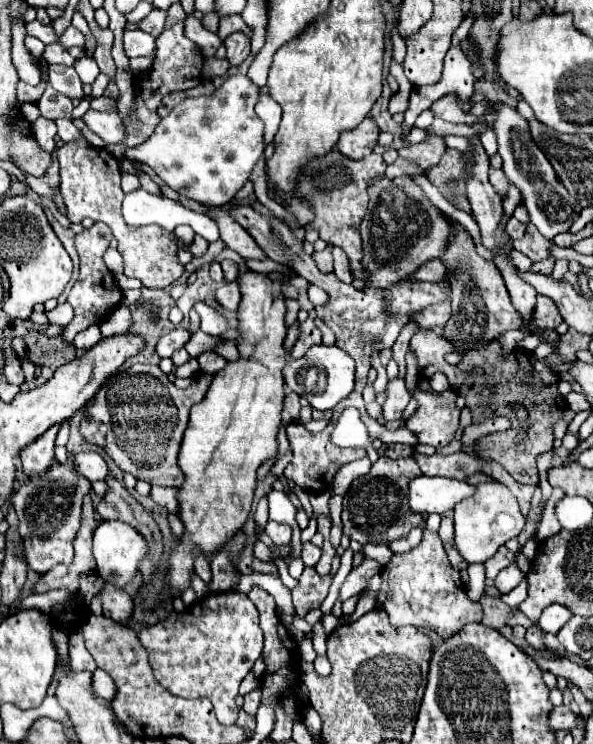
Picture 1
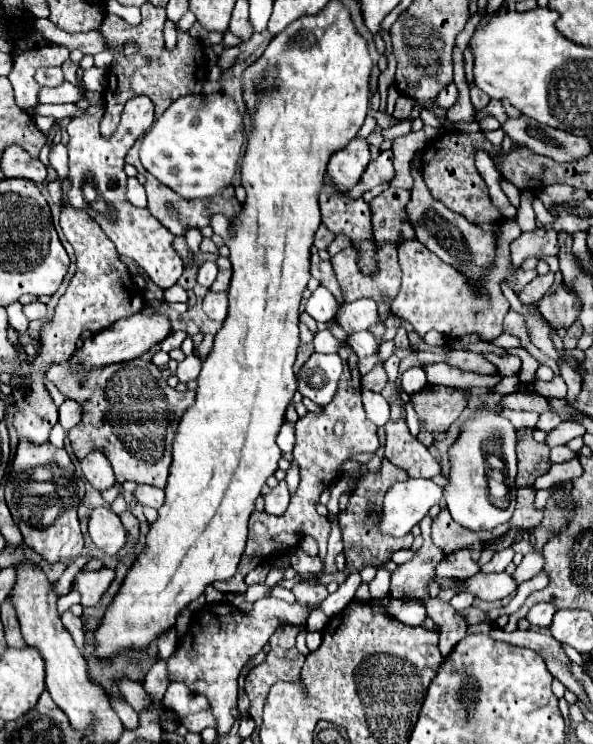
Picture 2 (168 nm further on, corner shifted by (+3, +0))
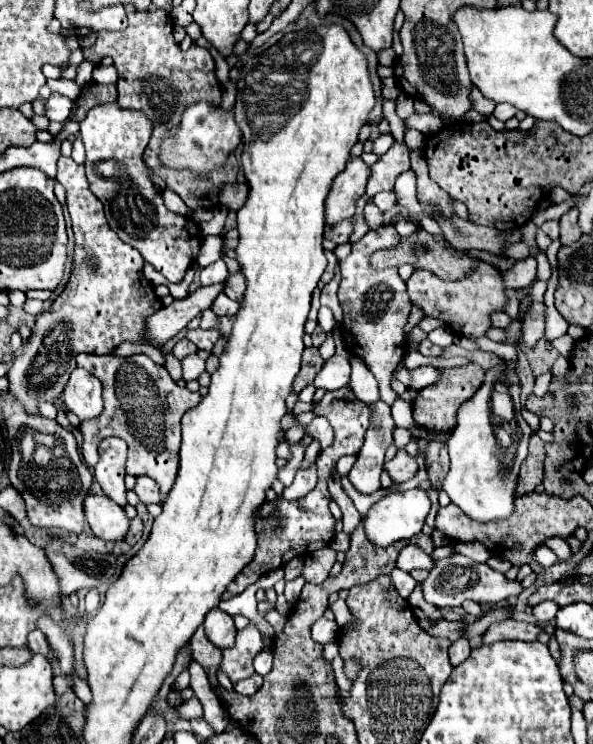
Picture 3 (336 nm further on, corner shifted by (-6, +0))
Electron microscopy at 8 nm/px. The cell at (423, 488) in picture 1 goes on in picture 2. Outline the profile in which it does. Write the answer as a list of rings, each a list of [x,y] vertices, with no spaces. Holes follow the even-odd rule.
[[[406,479],[394,483],[386,491],[382,503],[382,535],[404,537],[430,511],[430,507],[440,501],[442,487],[432,479]]]

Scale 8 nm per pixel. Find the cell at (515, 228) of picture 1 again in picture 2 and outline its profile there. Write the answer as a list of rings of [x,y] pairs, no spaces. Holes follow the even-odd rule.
[[[504,219],[500,223],[496,258],[490,271],[486,271],[486,279],[482,279],[480,287],[466,283],[466,277],[460,271],[454,271],[454,267],[446,265],[432,251],[426,251],[426,245],[418,243],[418,239],[402,241],[398,245],[402,285],[392,305],[394,315],[410,321],[420,337],[424,337],[430,329],[436,329],[448,339],[462,339],[472,333],[482,341],[496,339],[502,333],[502,321],[510,309],[508,299],[500,291],[500,281],[506,277],[506,267],[511,265],[510,243],[520,235],[522,231],[514,219]]]

